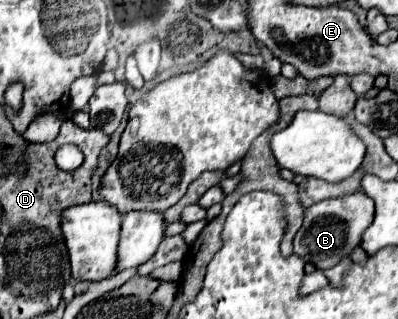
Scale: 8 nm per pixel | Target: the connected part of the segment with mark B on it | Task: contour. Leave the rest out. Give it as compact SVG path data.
M355 192L355 194L347 194L347 196L313 204L305 208L303 224L293 240L293 254L303 258L305 262L315 264L319 270L333 268L341 258L349 256L355 246L359 246L361 234L373 222L373 214L375 214L375 204L363 192Z

